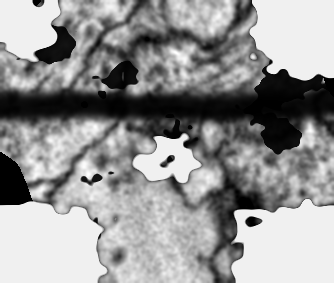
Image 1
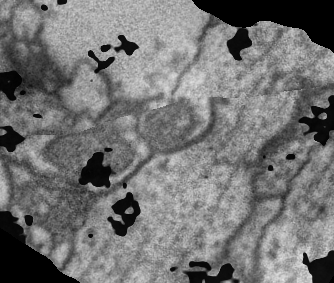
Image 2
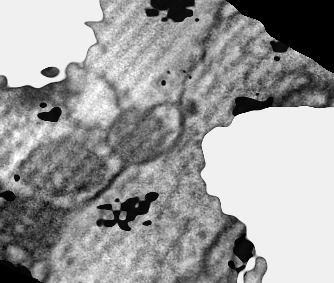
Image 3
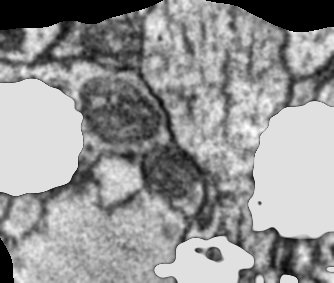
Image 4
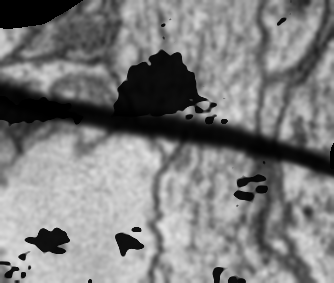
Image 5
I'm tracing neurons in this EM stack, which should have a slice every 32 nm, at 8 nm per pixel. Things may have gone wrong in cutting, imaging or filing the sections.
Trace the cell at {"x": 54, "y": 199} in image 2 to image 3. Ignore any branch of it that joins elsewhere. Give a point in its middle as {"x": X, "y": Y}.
{"x": 32, "y": 224}

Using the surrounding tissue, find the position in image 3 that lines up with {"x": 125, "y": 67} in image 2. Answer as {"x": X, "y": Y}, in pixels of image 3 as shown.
{"x": 132, "y": 73}

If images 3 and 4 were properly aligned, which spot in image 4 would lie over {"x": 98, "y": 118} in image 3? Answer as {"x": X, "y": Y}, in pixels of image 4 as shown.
{"x": 125, "y": 170}

